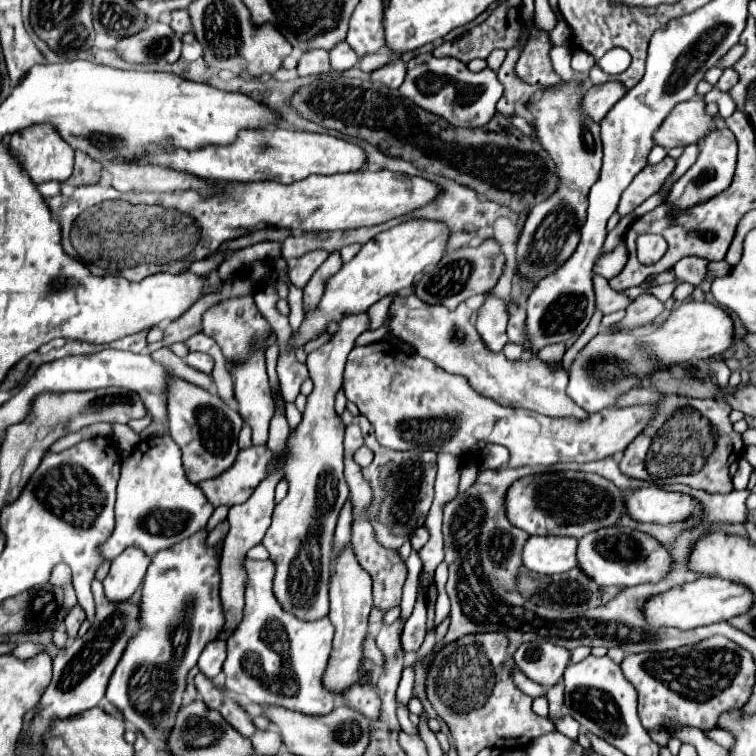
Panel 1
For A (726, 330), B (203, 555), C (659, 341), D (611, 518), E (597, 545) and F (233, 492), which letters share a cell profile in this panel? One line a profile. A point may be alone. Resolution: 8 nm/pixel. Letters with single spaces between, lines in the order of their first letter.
A C
B
D
E
F

